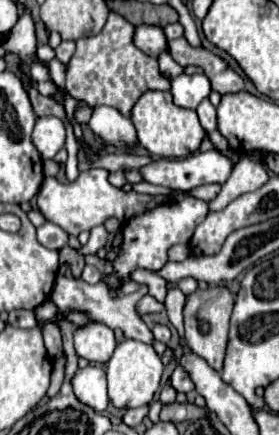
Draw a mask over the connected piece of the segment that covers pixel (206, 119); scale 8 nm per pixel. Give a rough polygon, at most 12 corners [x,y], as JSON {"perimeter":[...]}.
{"perimeter":[[204,99],[198,109],[206,133],[216,129],[216,107]]}

